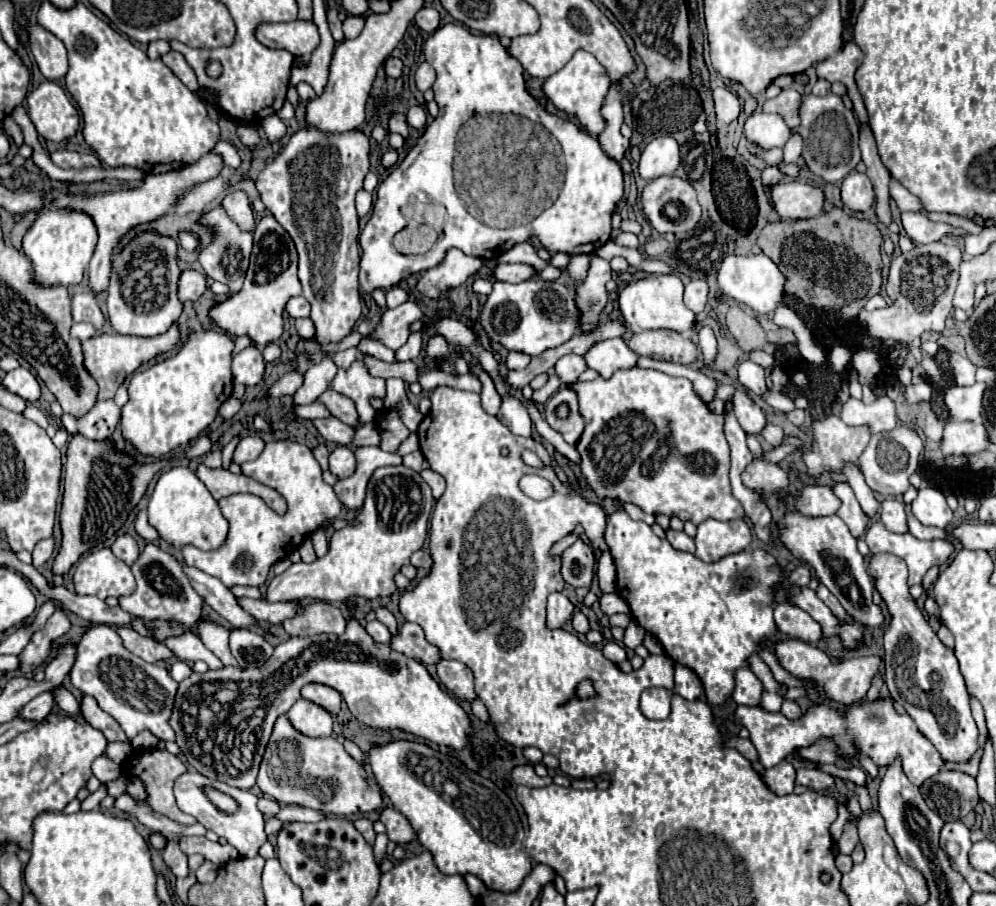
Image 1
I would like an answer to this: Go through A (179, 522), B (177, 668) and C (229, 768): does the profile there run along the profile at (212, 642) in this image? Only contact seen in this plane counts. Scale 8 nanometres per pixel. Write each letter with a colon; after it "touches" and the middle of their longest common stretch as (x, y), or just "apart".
A: apart
B: apart
C: touches (233, 666)

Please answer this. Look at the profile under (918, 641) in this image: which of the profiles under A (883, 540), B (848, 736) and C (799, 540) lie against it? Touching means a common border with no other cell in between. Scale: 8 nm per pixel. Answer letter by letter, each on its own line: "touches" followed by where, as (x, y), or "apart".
A: touches (897, 557)
B: touches (925, 737)
C: touches (869, 573)

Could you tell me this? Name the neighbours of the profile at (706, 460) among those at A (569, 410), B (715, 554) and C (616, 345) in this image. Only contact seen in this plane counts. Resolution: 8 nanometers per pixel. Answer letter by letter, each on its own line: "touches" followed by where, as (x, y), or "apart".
A: touches (579, 413)
B: touches (719, 519)
C: touches (616, 371)

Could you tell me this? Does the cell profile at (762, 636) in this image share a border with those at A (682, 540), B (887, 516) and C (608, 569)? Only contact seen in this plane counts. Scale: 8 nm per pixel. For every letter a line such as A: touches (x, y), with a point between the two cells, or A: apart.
A: touches (678, 549)
B: apart
C: touches (615, 569)

